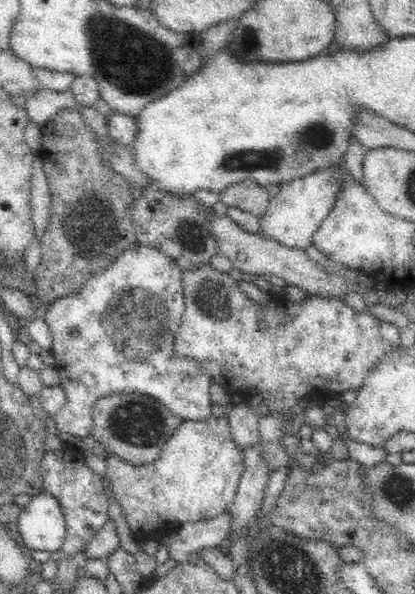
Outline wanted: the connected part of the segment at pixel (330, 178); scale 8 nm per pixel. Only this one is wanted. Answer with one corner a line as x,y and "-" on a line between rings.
342,157
323,170
282,185
279,193
269,200
266,213
260,217
262,228
266,230
268,237
285,247
306,251
312,244
313,235
318,231
318,227
324,223
334,205
338,203
346,177
351,175
345,158

